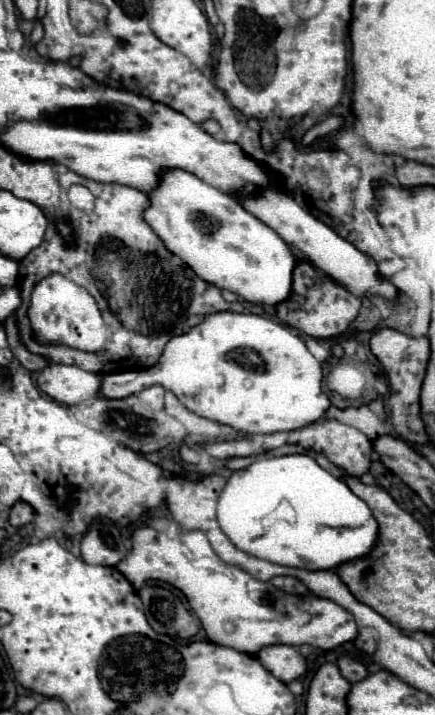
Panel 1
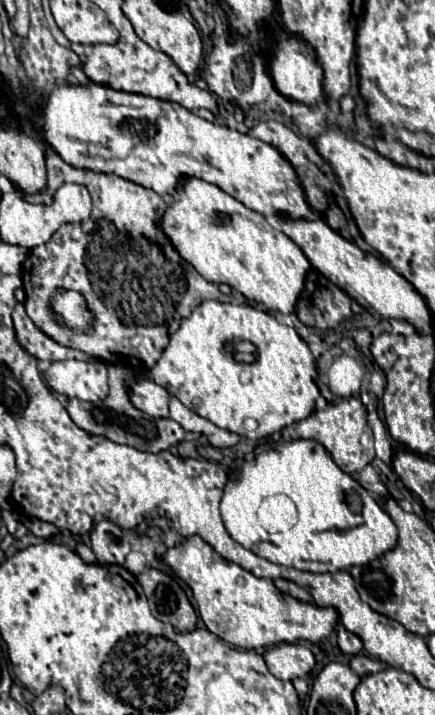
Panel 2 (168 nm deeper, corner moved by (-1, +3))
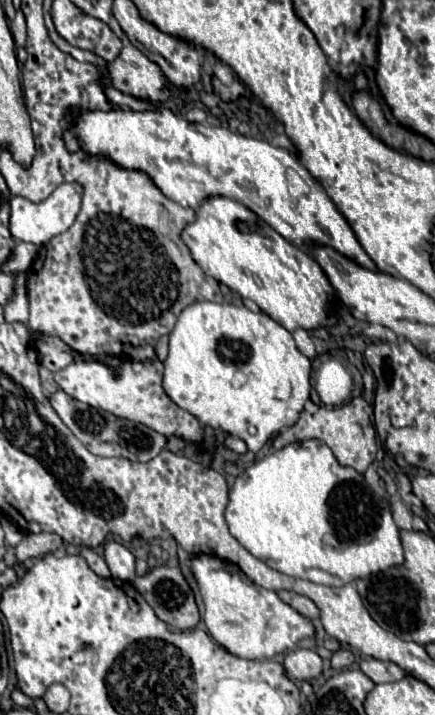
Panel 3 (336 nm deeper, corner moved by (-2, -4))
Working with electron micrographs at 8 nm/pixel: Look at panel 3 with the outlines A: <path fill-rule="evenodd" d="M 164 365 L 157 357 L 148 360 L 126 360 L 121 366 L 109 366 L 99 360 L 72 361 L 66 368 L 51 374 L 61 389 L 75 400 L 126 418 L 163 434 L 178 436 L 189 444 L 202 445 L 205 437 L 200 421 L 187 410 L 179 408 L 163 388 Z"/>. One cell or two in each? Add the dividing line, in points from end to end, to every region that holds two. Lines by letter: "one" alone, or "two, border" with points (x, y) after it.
A: one

